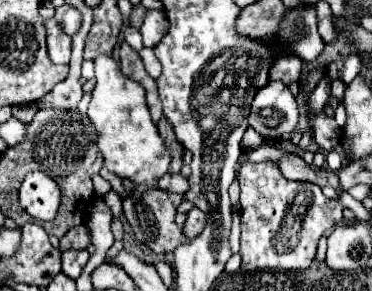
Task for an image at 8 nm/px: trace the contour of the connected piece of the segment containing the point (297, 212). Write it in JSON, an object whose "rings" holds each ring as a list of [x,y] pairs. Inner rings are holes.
{"rings":[[[242,160],[236,180],[240,182],[242,238],[240,254],[244,270],[284,268],[304,270],[316,254],[318,240],[330,234],[342,220],[342,206],[336,198],[326,198],[320,186],[286,180],[272,160]]]}

